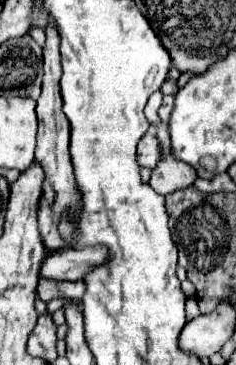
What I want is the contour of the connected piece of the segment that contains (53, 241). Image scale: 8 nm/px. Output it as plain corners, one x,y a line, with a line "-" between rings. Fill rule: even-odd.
53,19
47,23
47,41
43,45
43,85
41,85
41,97
37,99
37,119
39,119
39,131
37,131
37,151
35,159
43,165
45,169
45,183
43,183
43,197
41,197
41,207
39,207
39,231
41,237
47,245
47,251
57,251
65,247
57,223
59,215
67,209
77,211
79,209
79,195
75,187
75,175
73,175
73,165
69,157
69,119
63,113
63,97
59,89
59,79
61,79
61,55
59,55
59,33
57,25

